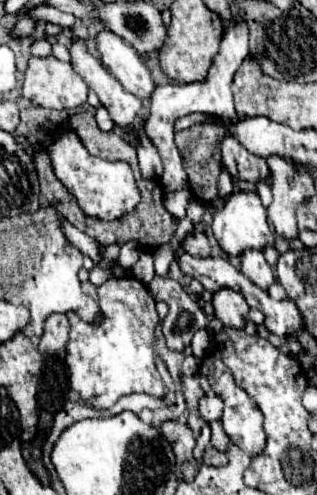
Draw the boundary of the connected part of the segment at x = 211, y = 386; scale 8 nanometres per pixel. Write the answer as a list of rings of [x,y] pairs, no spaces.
[[[209,354],[201,360],[201,386],[205,388],[207,394],[215,394],[223,400],[225,410],[223,410],[223,428],[227,432],[227,436],[231,438],[231,442],[235,446],[239,446],[241,450],[245,450],[249,456],[257,456],[263,452],[265,448],[265,432],[263,432],[263,414],[257,408],[255,400],[235,382],[231,370],[223,364],[221,358]]]

